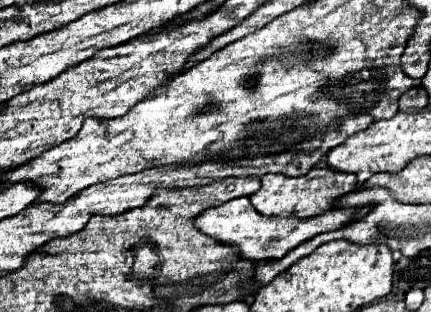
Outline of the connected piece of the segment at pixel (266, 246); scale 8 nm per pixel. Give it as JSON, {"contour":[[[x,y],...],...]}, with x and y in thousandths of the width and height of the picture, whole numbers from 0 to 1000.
{"contour":[[[552,631],[552,638],[524,644],[510,663],[473,676],[459,696],[455,728],[469,747],[478,747],[478,753],[487,753],[515,779],[548,785],[566,830],[640,837],[640,830],[654,830],[668,804],[687,798],[696,779],[724,766],[729,753],[789,734],[821,702],[840,702],[854,676],[858,676],[858,663],[840,663],[826,676],[821,670],[775,670],[775,676],[756,676],[747,689],[729,689],[729,696],[710,696],[710,702],[696,702],[682,689],[677,696],[613,696],[599,676],[589,676],[575,631]]]}

